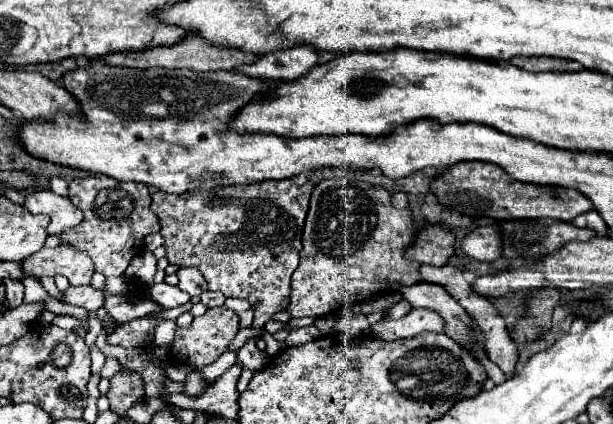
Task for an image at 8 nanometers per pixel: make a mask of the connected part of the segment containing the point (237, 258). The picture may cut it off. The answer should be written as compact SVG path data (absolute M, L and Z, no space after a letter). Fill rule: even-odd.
M262 180L262 182L252 182L252 184L240 184L240 186L216 186L212 190L188 190L186 194L168 194L162 190L156 190L152 194L152 212L158 216L160 220L160 232L164 236L164 248L166 248L166 258L170 264L174 264L176 268L186 268L186 266L194 266L202 272L202 276L206 276L208 280L208 290L218 290L224 296L232 296L232 298L244 298L252 304L254 310L254 328L262 328L274 312L282 310L284 304L288 302L288 286L290 286L290 276L298 266L298 252L300 252L300 230L304 226L304 218L308 212L308 200L310 200L310 192L312 192L314 184L310 180L306 180L304 184L298 184L296 180Z

